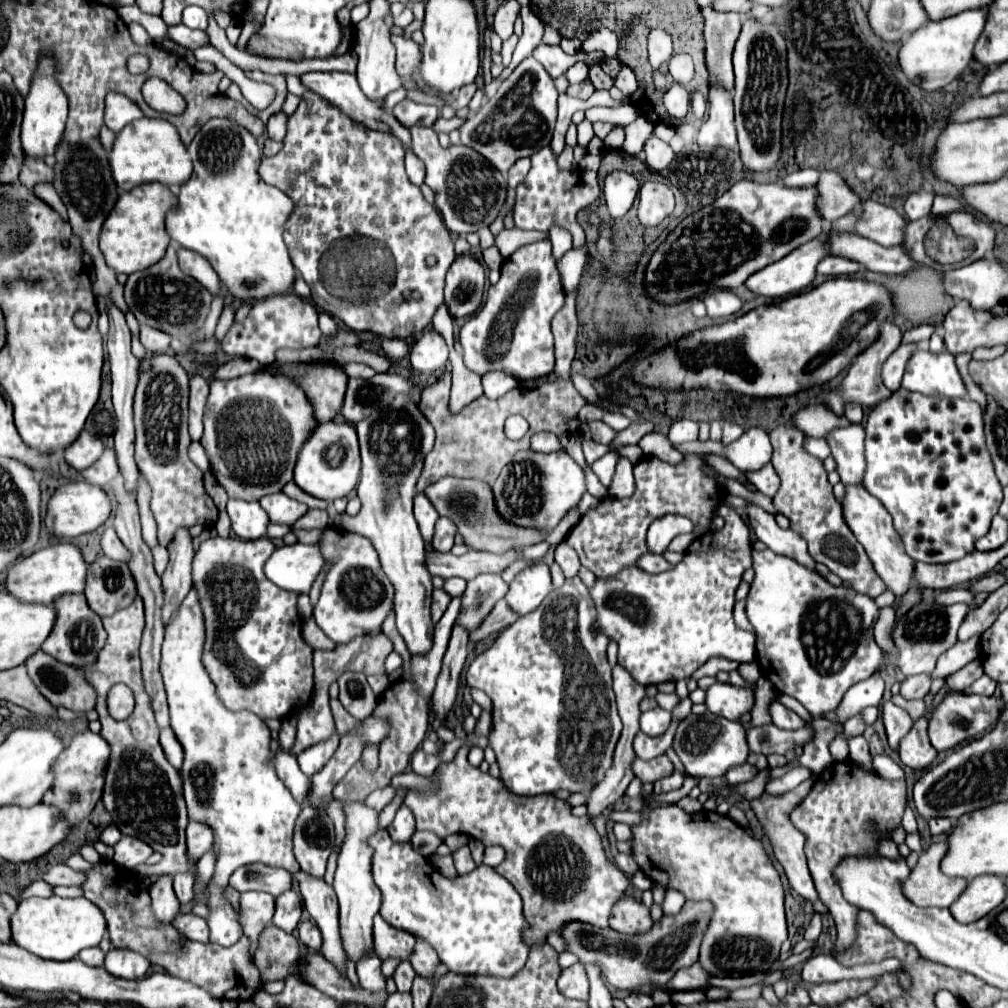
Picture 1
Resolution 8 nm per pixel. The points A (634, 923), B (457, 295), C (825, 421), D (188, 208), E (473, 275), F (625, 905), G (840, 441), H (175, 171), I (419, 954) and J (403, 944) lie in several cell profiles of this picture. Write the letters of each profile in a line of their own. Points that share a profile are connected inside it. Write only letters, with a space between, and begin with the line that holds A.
A F
B E
C
D
G
H
I
J

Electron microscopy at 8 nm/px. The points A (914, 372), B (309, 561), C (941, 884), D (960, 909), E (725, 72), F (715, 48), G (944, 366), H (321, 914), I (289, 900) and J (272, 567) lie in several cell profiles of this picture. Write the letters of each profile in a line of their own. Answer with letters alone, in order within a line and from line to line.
A G
B J
C
D
E F
H
I

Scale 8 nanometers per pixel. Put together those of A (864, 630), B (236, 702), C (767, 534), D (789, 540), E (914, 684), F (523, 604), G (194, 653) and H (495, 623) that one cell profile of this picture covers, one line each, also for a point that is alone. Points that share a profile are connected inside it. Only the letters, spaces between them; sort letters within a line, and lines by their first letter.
A
B
C D
E
F
G
H

